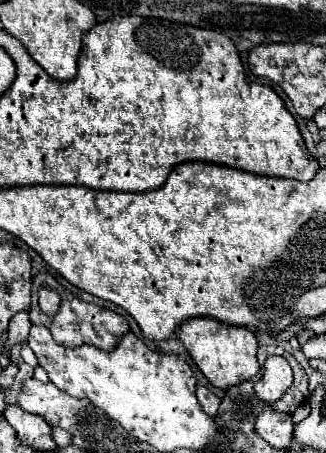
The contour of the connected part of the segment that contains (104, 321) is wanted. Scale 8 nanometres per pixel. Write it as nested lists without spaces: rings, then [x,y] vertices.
[[[37,273],[33,277],[33,299],[31,299],[31,309],[29,309],[29,317],[31,317],[31,323],[35,325],[43,325],[43,311],[39,309],[39,301],[37,301],[37,289],[39,287],[49,287],[49,289],[55,289],[59,295],[61,295],[61,303],[59,303],[59,311],[57,315],[53,317],[45,317],[45,325],[49,327],[53,339],[63,345],[63,347],[81,347],[81,345],[95,345],[95,347],[101,347],[105,351],[111,351],[119,339],[129,333],[129,325],[125,321],[123,315],[115,313],[115,311],[109,311],[109,309],[103,309],[95,303],[85,303],[77,297],[71,297],[71,293],[51,275],[51,273]]]

